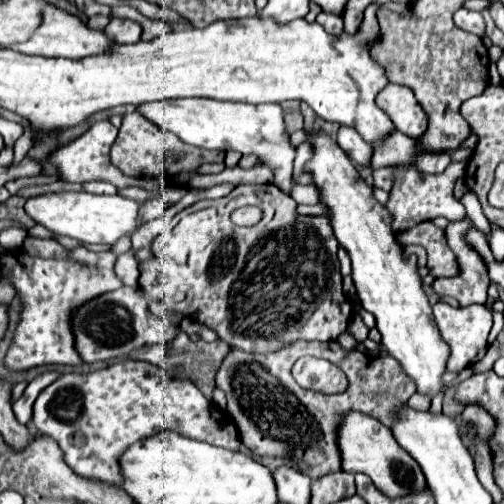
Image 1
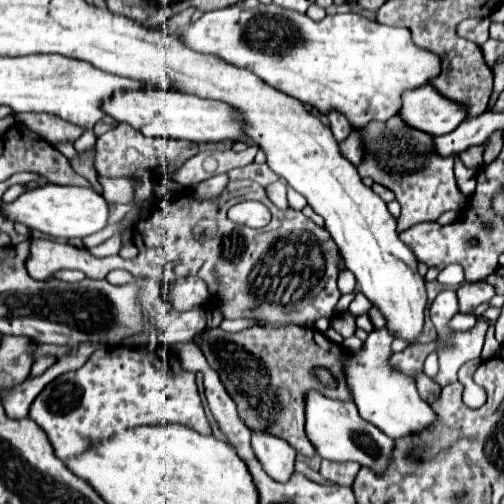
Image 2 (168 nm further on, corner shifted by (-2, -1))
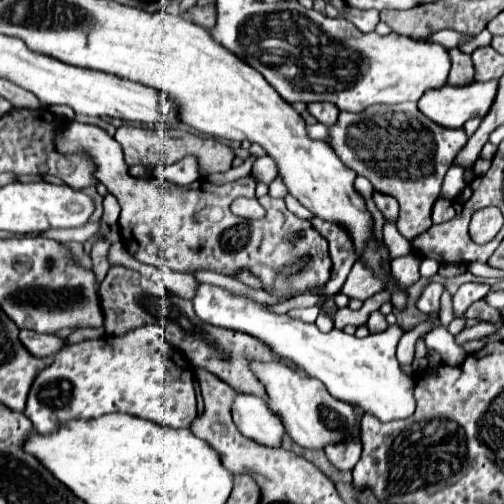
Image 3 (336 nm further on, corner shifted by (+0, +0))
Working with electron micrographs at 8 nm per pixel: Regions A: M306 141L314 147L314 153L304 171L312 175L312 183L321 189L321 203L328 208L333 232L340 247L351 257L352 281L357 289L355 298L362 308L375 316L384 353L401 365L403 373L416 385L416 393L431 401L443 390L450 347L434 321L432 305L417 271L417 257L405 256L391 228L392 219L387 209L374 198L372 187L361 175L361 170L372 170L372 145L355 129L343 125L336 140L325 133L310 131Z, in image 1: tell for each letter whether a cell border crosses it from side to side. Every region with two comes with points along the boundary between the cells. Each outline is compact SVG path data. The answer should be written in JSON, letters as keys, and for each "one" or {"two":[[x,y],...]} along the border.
{"A":{"two":[[336,140],[336,143],[348,159],[360,170]]}}

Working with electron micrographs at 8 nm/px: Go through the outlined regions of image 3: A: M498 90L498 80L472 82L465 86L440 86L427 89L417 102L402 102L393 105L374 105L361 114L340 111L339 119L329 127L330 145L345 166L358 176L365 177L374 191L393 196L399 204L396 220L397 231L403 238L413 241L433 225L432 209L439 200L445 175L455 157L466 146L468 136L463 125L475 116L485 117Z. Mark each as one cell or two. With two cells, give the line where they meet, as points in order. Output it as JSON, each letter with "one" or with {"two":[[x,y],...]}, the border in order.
{"A":{"two":[[416,102],[416,107],[437,124],[462,128]]}}

